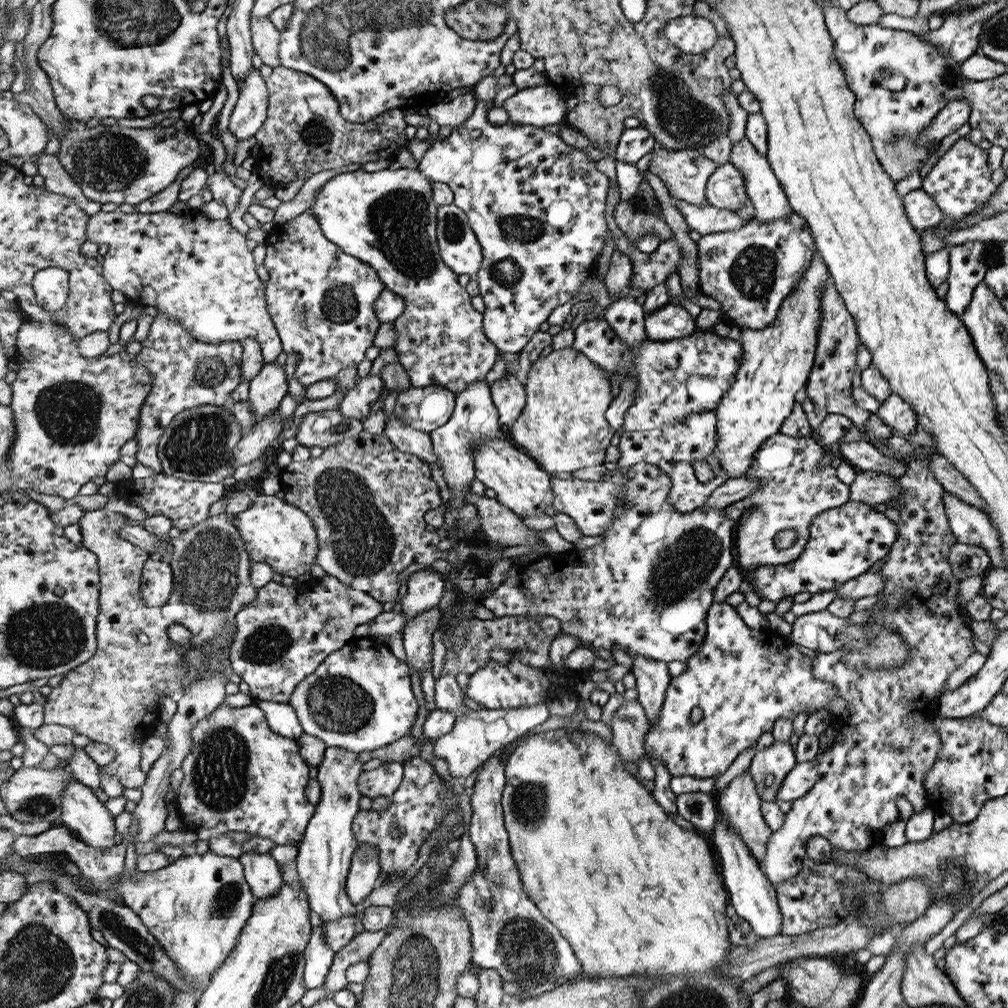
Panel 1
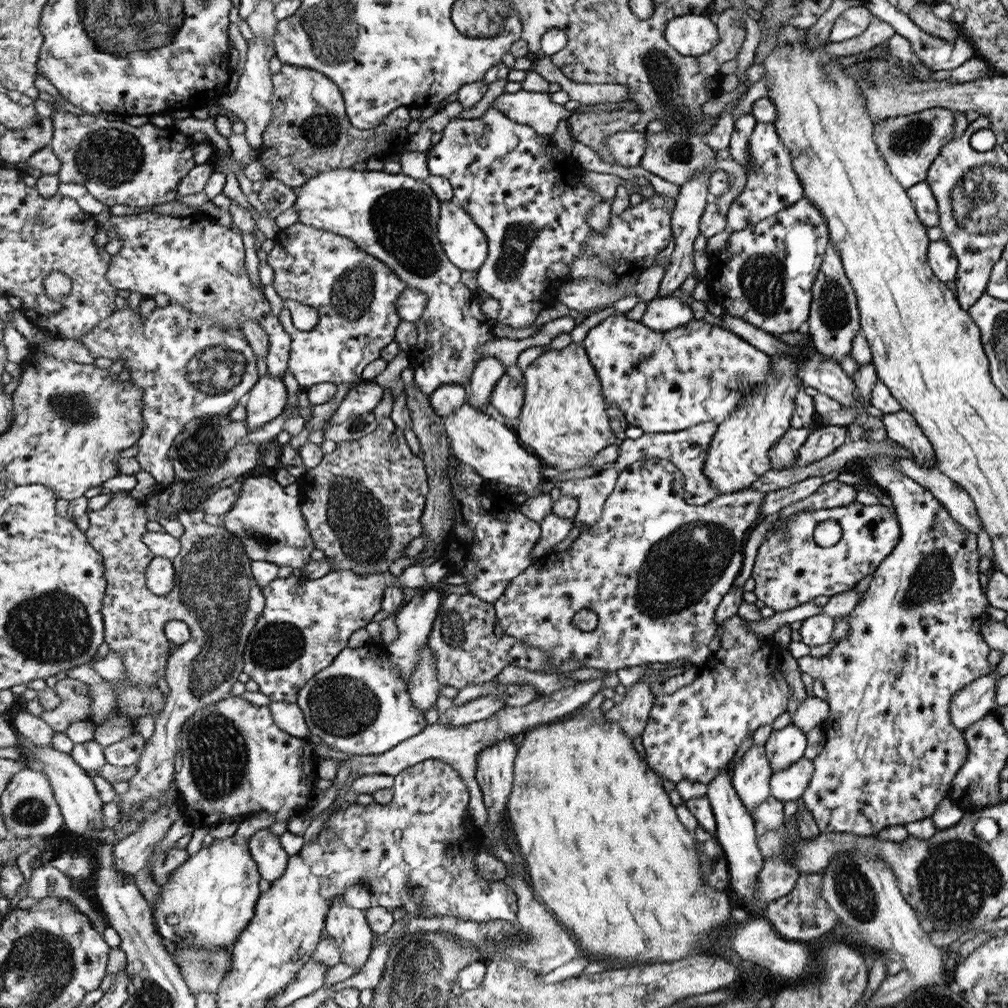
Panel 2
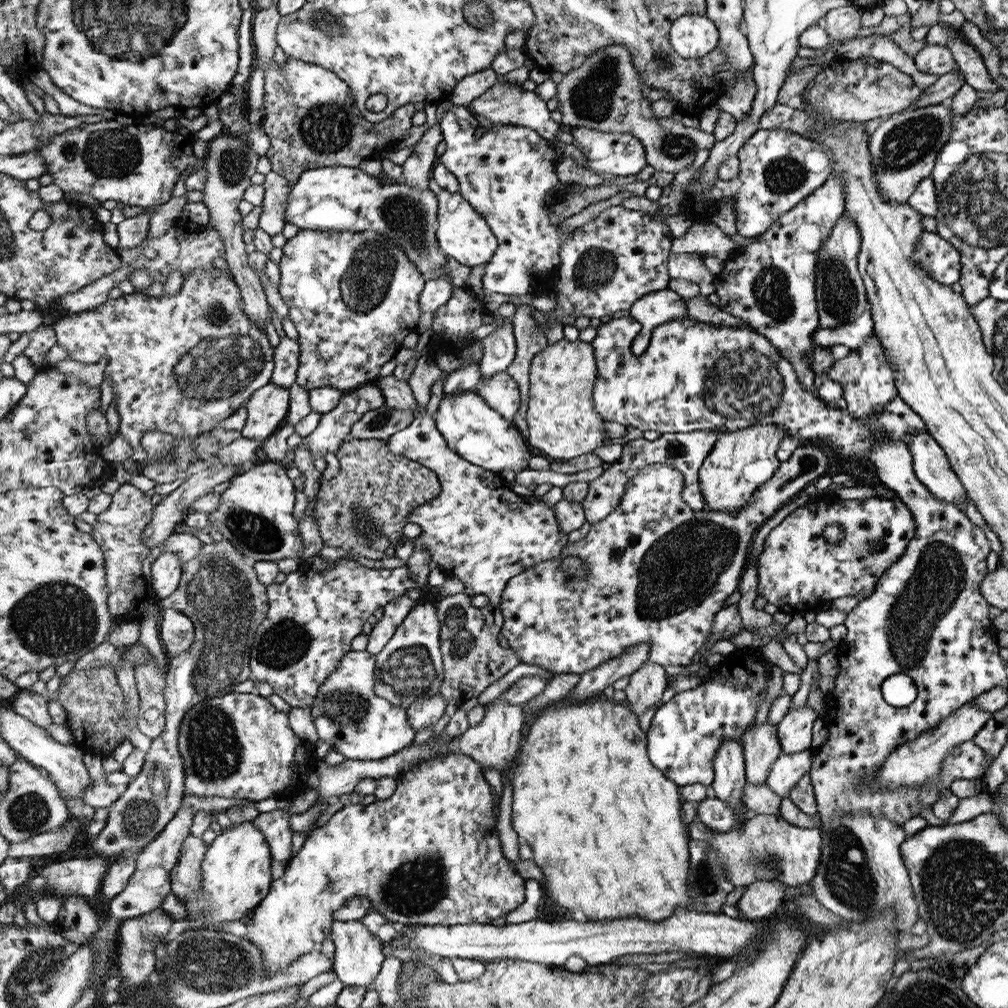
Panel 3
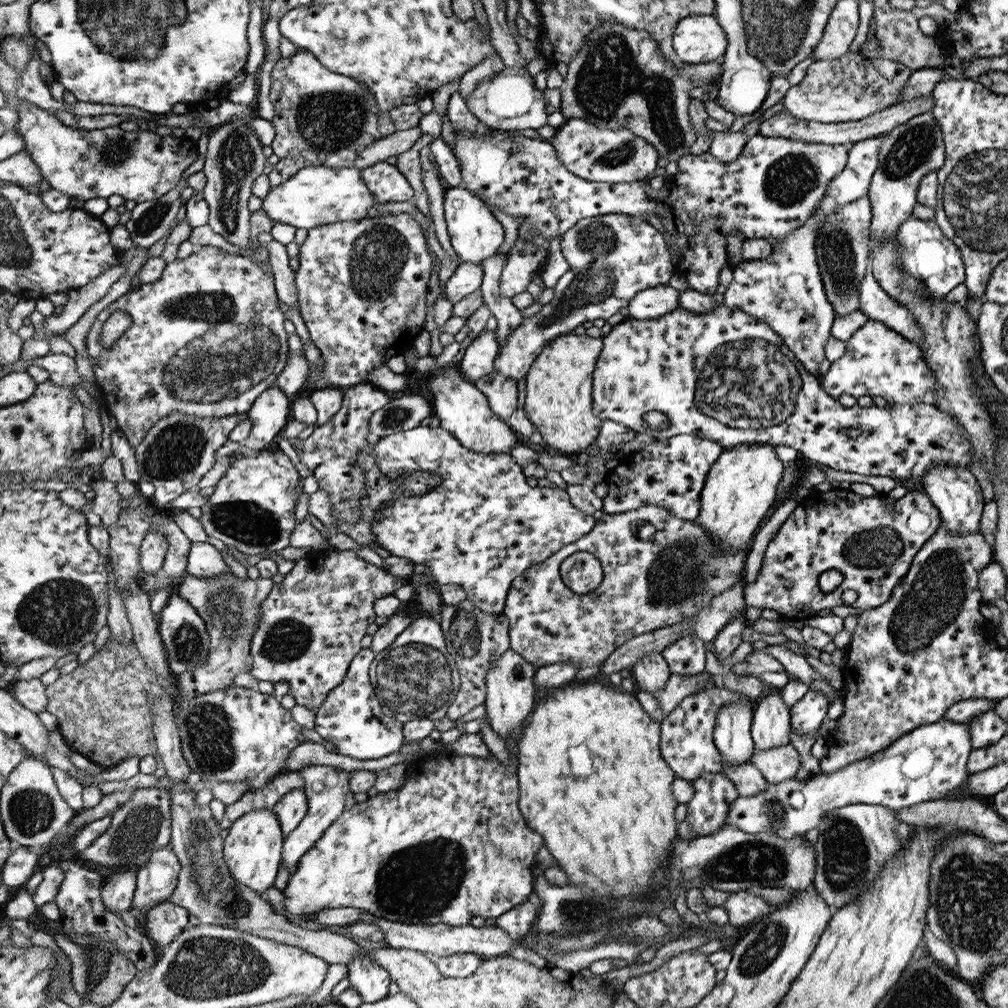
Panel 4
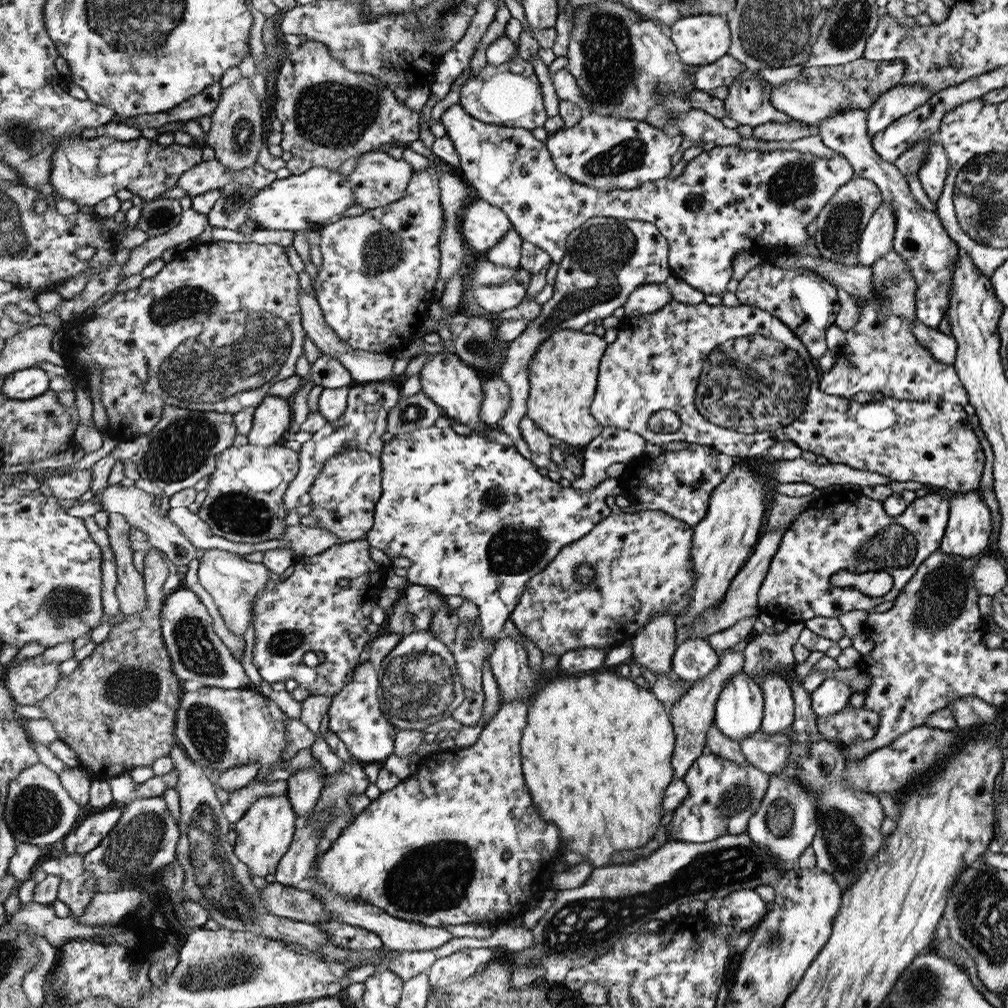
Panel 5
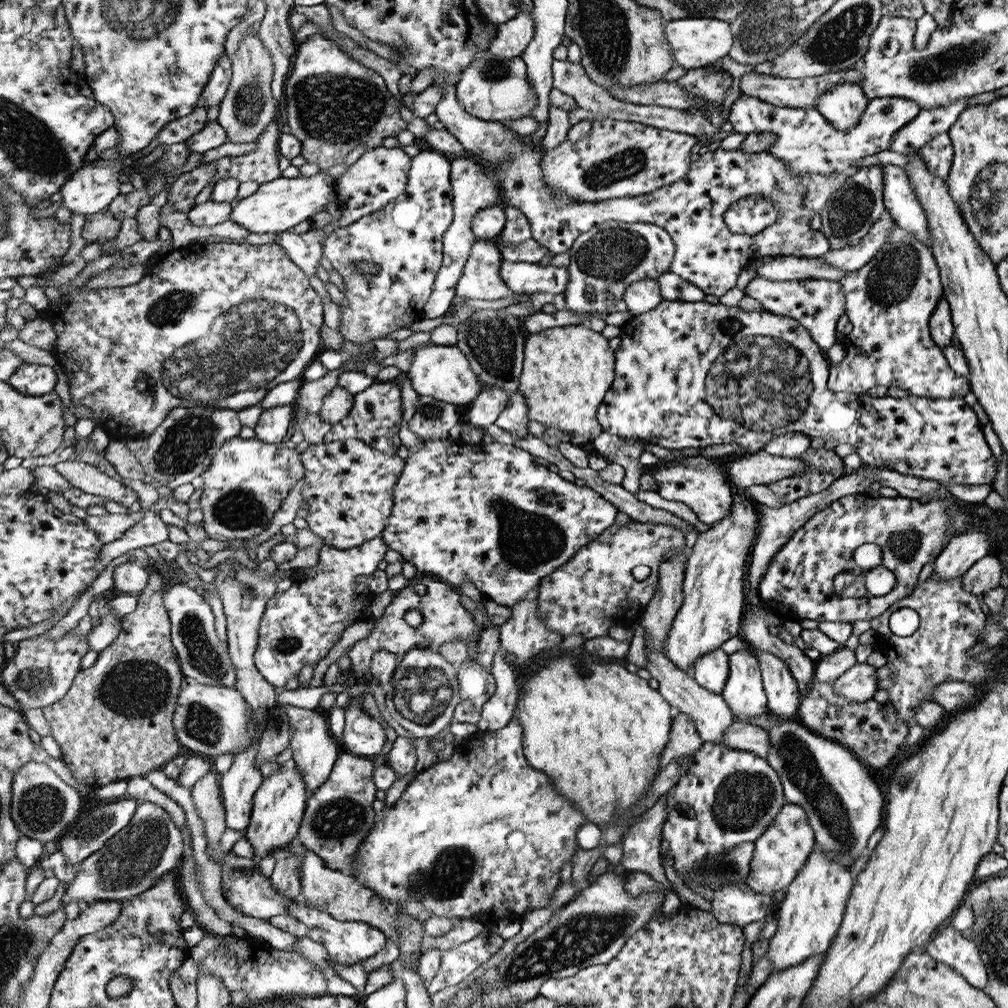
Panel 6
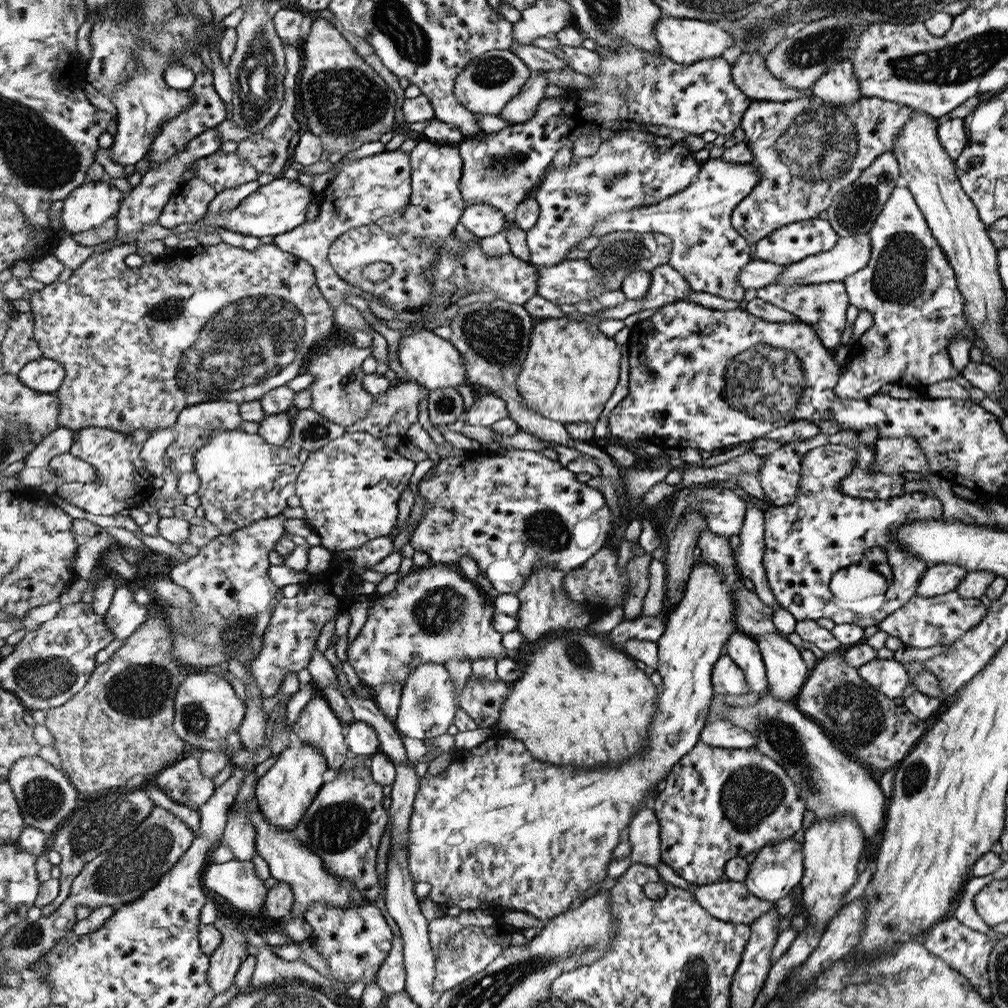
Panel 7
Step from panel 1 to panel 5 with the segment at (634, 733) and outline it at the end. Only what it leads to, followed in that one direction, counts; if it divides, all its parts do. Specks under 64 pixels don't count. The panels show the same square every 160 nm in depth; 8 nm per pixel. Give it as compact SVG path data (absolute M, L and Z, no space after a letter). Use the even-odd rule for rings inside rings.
M663 612L652 618L647 626L639 628L630 639L632 657L637 664L646 666L654 675L671 674L675 641L676 614Z

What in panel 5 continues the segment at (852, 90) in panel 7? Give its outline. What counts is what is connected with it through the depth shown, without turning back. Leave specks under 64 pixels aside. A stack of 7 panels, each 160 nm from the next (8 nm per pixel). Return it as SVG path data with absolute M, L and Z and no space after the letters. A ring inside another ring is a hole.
M848 109L848 111L840 111L836 115L824 119L818 124L819 134L822 137L822 142L843 154L853 166L856 177L864 177L868 180L875 181L878 185L880 192L883 193L884 201L890 203L895 210L896 215L896 230L893 240L893 248L900 257L904 257L905 263L908 268L911 268L911 273L915 277L917 289L915 290L915 307L916 307L916 320L920 321L926 326L938 329L938 325L942 317L946 315L949 305L951 286L953 283L953 276L957 269L958 246L950 238L946 229L942 226L941 220L934 211L926 211L914 199L910 187L908 186L908 179L900 174L900 171L893 165L892 162L886 162L877 156L876 152L871 145L871 138L867 133L867 112L862 109Z

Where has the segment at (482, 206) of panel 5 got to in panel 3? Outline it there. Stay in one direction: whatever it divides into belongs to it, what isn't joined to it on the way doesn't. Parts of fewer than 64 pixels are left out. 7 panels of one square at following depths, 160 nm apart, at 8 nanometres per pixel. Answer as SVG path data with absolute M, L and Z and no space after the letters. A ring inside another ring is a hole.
M432 177L428 179L428 184L429 189L434 192L438 198L438 226L435 230L435 237L443 252L460 264L468 266L471 269L478 265L486 264L490 258L495 256L496 250L498 249L498 241L488 224L486 224L484 217L480 216L480 213L474 210L474 207L459 193L459 191L452 194L444 190Z

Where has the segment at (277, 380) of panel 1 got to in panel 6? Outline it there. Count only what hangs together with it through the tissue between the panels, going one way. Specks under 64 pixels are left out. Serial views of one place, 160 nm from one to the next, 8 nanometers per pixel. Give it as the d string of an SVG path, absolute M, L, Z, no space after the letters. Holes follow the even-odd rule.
M288 405L269 408L262 411L258 424L253 428L255 437L268 444L283 443L292 422L292 408Z

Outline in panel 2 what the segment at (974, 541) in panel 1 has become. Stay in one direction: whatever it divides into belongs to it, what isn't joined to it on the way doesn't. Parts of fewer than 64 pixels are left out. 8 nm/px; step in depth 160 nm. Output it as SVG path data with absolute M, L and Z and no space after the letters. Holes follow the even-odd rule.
M900 458L896 462L896 469L912 480L918 481L920 485L926 486L932 494L935 494L935 497L946 506L952 518L955 518L963 526L964 531L980 533L983 526L968 492L965 492L948 476L942 474L939 469L922 468L911 458Z

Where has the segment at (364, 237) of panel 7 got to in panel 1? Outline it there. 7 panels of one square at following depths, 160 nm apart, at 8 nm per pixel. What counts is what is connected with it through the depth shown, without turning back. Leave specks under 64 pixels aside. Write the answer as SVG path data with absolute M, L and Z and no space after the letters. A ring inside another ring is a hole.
M310 209L284 224L275 224L268 233L264 260L269 274L267 311L271 312L272 320L275 321L284 352L296 354L300 358L294 376L307 388L320 380L335 378L343 368L358 366L359 362L366 359L365 352L373 345L381 323L375 315L374 304L386 288L379 279L379 273L370 264L350 253L344 253L338 244L328 240L323 235L319 219Z

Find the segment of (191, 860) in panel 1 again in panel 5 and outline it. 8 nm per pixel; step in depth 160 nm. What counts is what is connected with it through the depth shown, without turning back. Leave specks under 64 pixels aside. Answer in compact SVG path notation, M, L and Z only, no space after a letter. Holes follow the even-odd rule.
M286 791L276 796L259 798L234 826L237 834L236 842L233 845L234 854L254 876L266 877L268 874L275 874L279 860L291 846L295 830L300 826L301 822L298 821L292 810Z

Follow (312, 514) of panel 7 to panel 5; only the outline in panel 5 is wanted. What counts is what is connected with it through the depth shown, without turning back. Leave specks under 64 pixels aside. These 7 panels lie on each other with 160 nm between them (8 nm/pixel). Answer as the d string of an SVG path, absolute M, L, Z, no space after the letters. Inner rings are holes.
M348 449L328 459L322 465L322 471L316 476L309 491L312 498L311 504L314 506L311 515L316 517L318 528L324 528L336 534L347 543L367 536L375 526L376 506L383 496L383 470L383 462L380 461L379 456L359 449Z

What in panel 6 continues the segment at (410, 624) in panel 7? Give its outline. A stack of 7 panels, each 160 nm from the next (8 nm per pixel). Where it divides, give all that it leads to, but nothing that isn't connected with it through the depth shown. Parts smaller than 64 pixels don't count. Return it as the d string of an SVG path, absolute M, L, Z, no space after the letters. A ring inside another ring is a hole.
M420 574L409 580L407 585L403 590L393 593L392 602L384 609L382 617L374 620L374 629L364 639L357 641L347 652L351 660L350 670L360 681L372 676L372 659L379 650L397 654L400 659L405 652L415 648L430 647L438 651L441 644L454 639L464 639L467 644L470 641L478 641L479 634L483 632L484 625L477 626L473 621L471 611L460 603L463 594L459 589L435 577ZM418 584L426 586L424 596L416 592L415 586ZM408 610L419 610L423 616L423 623L416 628L408 625L403 619ZM478 627L481 630L477 630Z

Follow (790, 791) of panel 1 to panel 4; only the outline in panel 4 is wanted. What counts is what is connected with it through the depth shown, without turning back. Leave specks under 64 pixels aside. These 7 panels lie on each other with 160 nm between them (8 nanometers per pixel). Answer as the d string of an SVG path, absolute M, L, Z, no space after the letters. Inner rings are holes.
M792 744L768 750L754 750L749 762L761 770L769 784L780 784L795 778L801 767L801 756Z

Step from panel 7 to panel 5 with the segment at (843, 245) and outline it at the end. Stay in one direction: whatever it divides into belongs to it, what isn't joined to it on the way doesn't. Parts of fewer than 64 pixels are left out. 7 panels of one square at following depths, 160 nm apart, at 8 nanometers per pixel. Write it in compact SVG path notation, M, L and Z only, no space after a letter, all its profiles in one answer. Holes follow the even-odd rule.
M883 201L871 216L859 244L859 264L871 267L878 259L890 253L896 230L894 207Z

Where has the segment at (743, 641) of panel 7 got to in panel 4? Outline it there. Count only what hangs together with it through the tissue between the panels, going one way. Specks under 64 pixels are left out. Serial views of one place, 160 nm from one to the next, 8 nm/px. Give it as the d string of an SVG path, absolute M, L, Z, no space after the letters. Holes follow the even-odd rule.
M756 701L733 702L717 714L714 741L722 760L735 764L746 762L755 750L752 740L752 717Z

